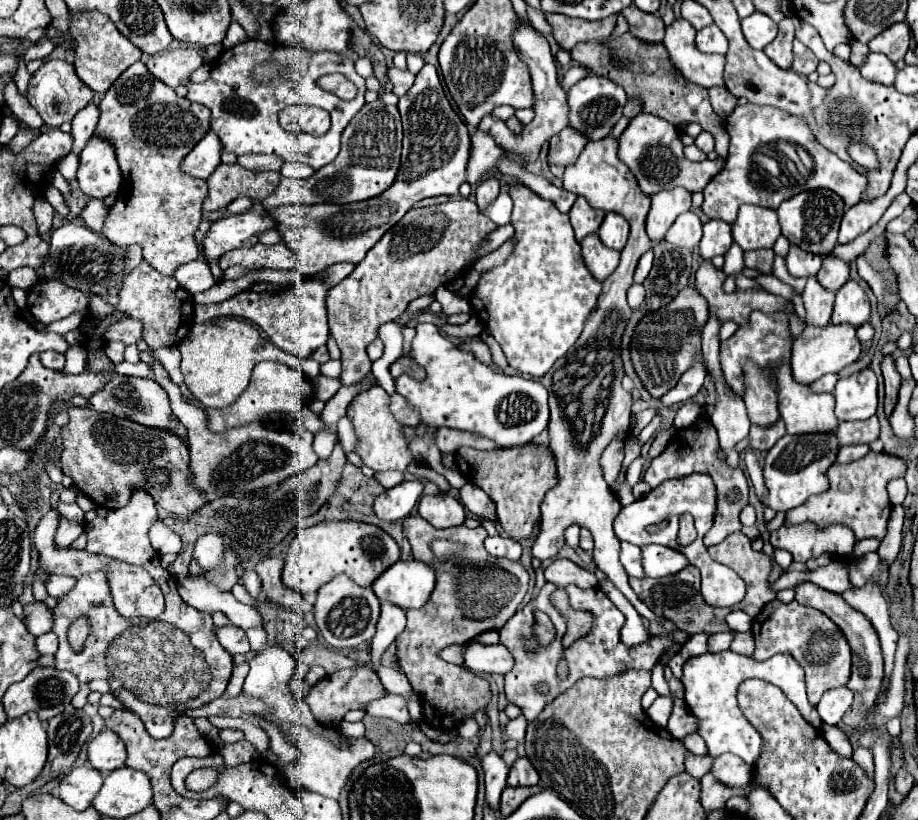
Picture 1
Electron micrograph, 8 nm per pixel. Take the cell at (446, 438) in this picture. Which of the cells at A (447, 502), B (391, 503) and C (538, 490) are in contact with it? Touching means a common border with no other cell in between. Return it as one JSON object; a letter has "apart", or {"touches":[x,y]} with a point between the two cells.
{"A":"apart","B":"apart","C":{"touches":[474,448]}}

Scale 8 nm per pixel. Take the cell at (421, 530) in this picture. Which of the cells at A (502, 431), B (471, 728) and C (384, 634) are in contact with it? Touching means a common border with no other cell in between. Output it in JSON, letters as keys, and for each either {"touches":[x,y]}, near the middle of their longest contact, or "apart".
{"A":"apart","B":{"touches":[463,720]},"C":{"touches":[404,627]}}

